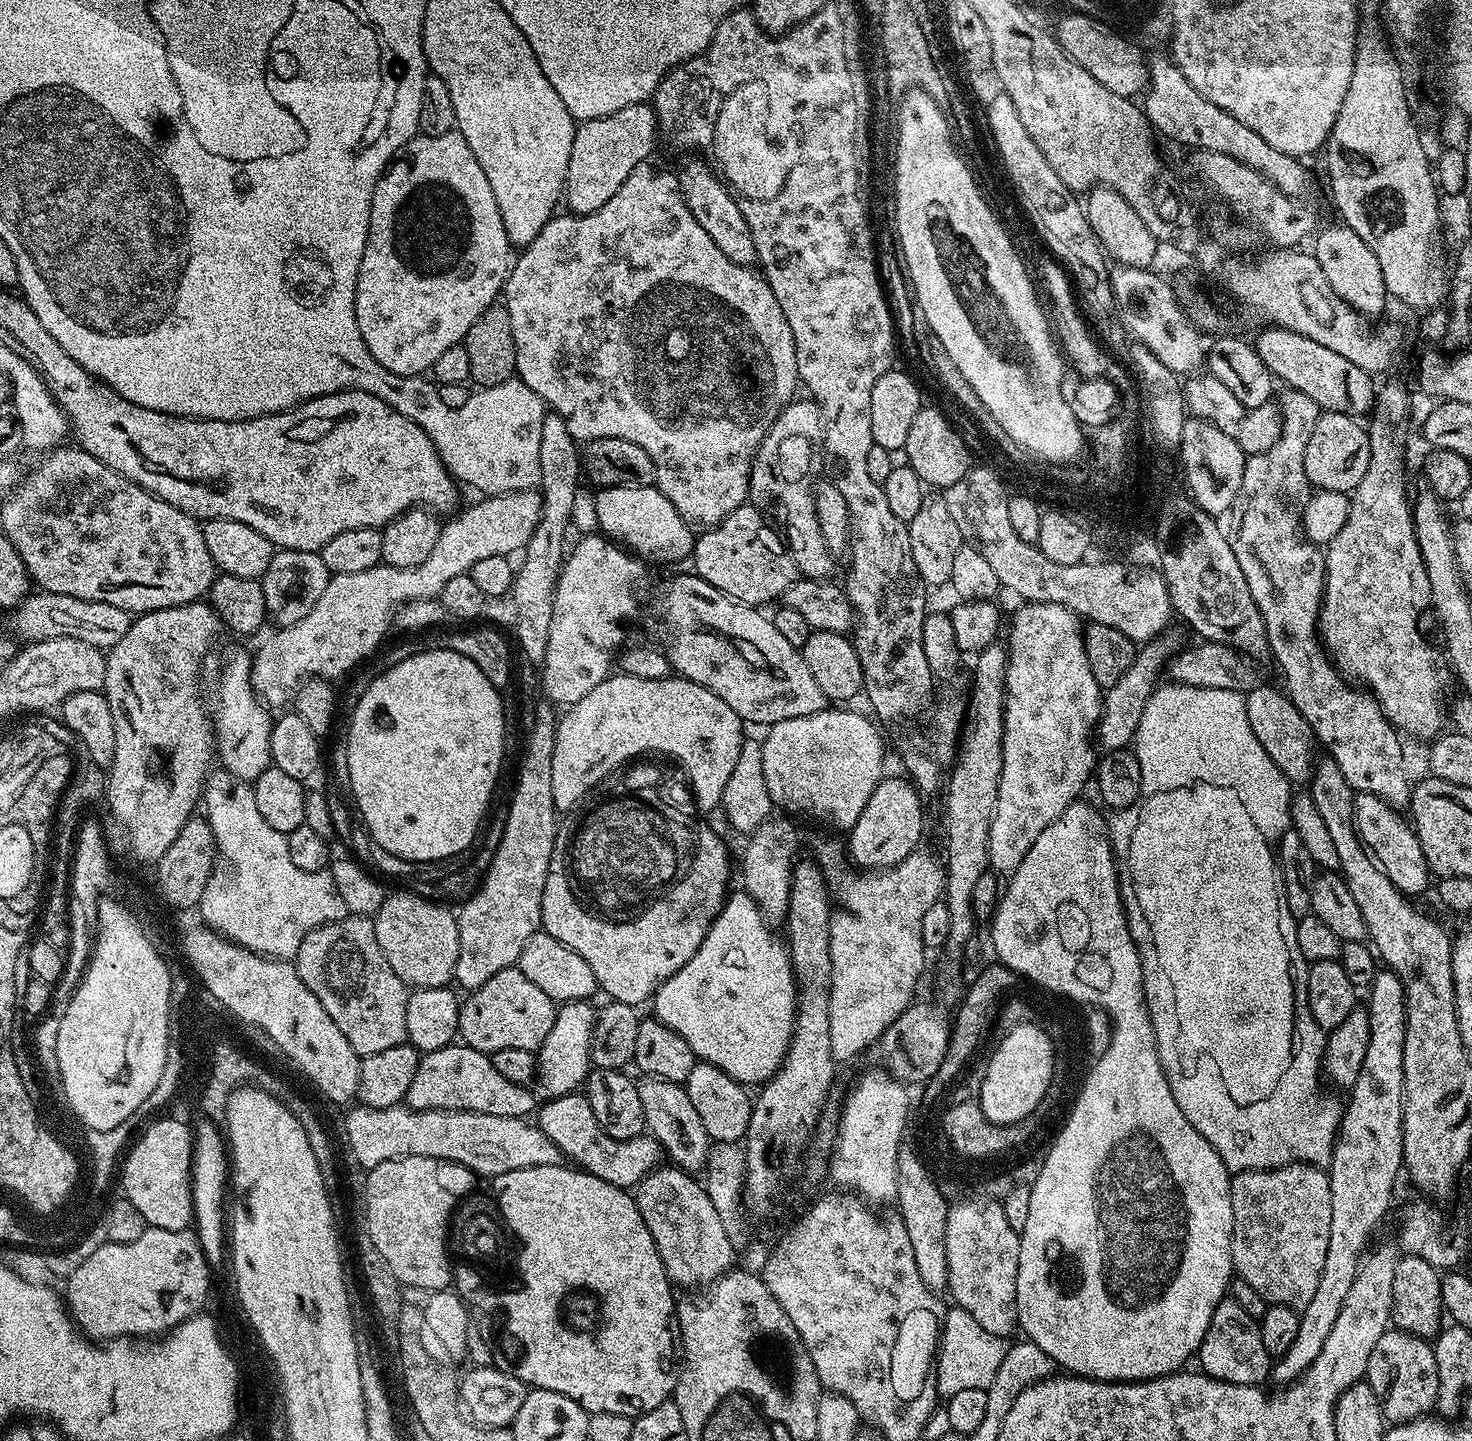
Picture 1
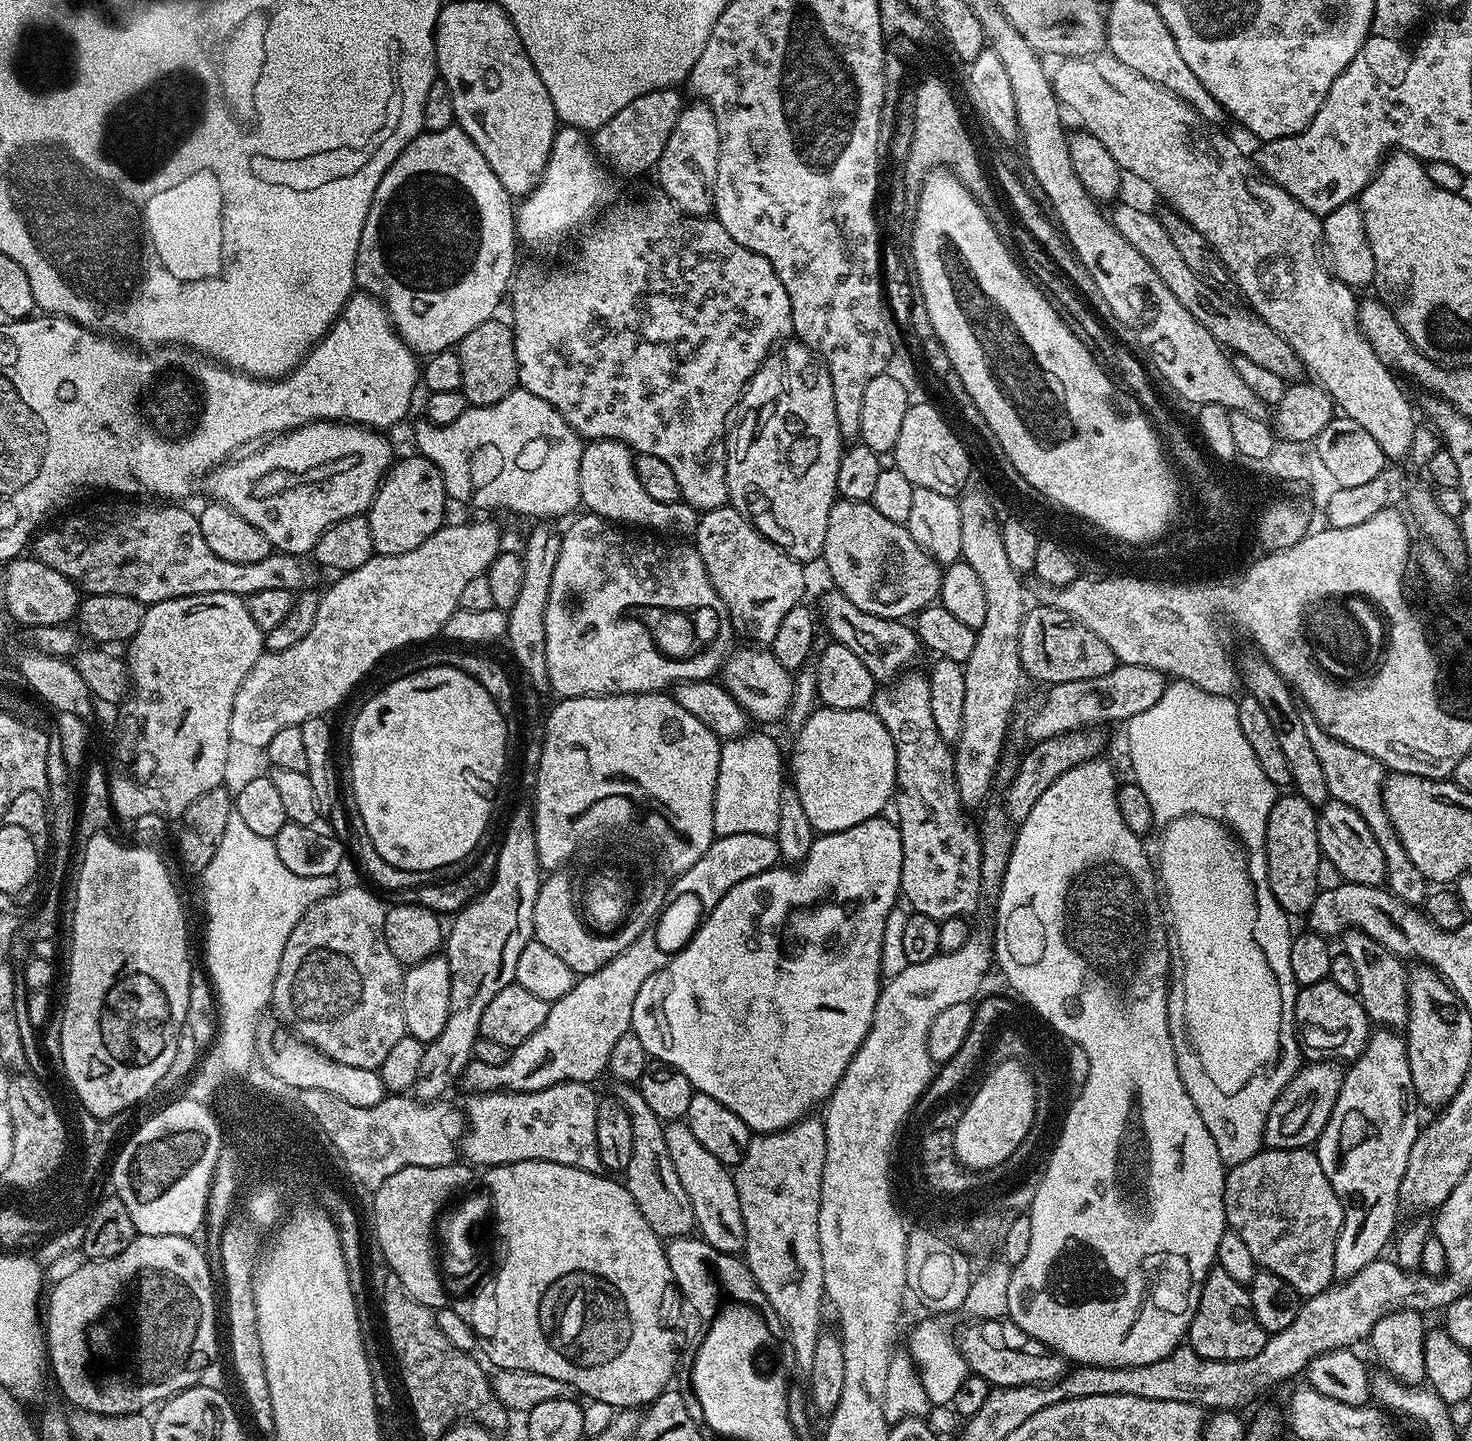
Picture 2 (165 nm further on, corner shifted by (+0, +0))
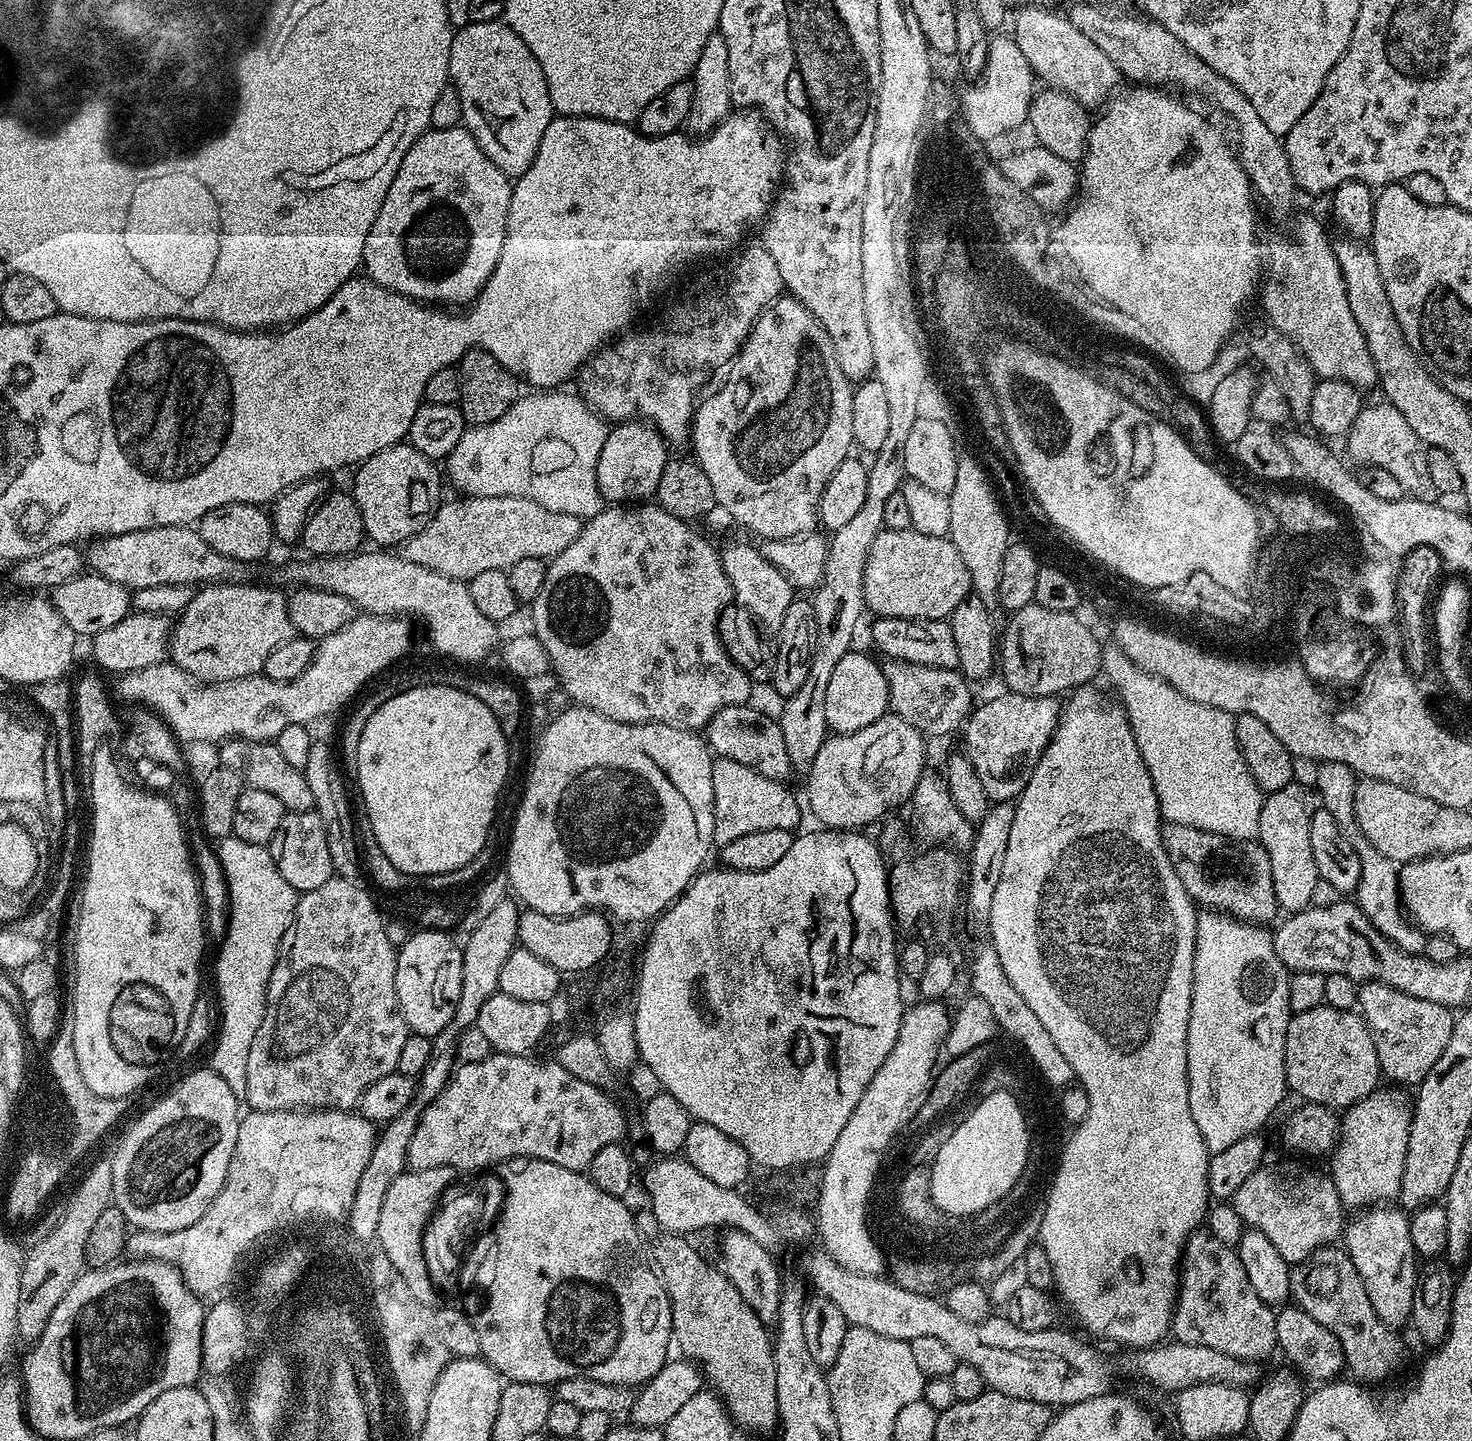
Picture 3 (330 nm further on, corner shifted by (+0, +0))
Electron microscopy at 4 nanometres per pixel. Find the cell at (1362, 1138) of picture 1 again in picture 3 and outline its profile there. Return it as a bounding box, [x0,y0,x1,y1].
[1330,1087,1413,1210]

